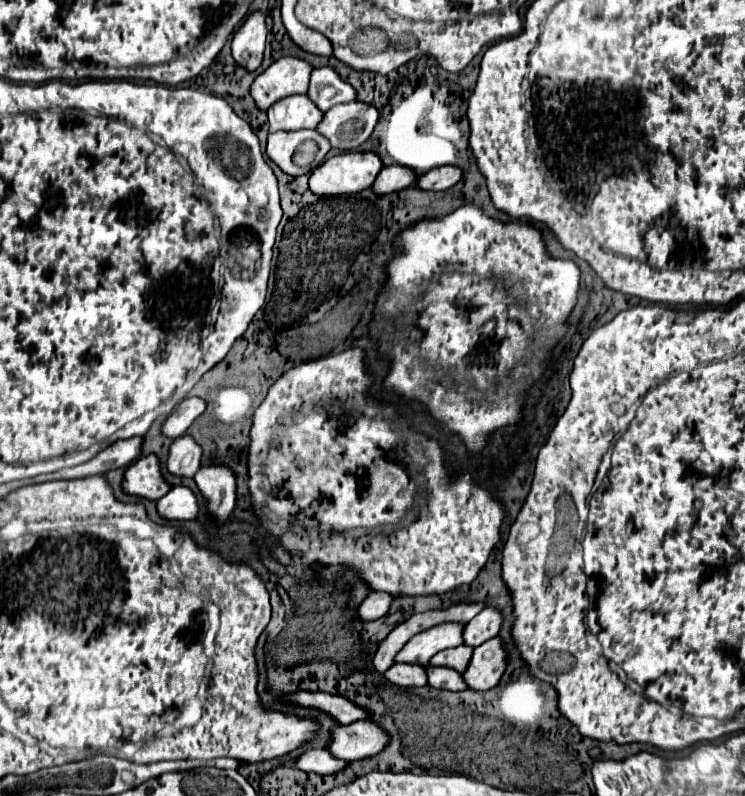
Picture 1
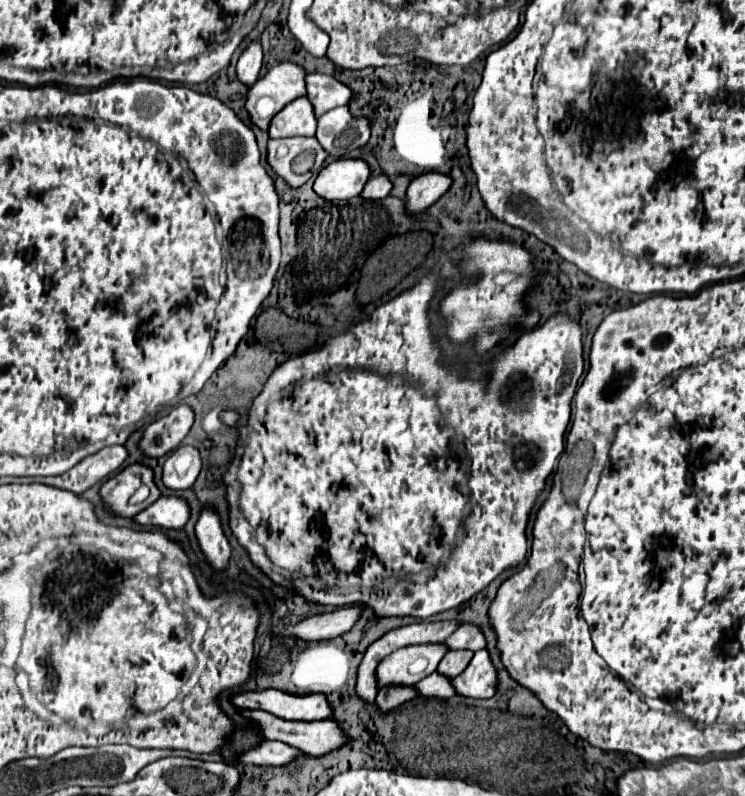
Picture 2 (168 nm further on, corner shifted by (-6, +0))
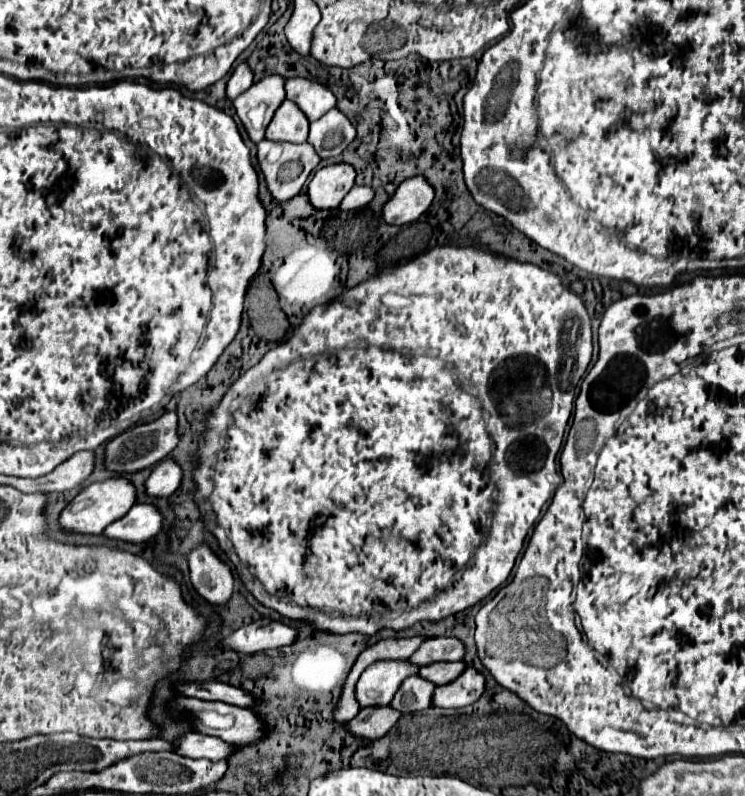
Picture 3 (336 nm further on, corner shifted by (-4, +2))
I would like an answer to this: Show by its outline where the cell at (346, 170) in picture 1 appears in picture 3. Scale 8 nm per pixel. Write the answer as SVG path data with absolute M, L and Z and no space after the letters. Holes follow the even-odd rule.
M338 163L316 171L308 185L308 197L314 209L334 209L354 185L356 171L352 165Z

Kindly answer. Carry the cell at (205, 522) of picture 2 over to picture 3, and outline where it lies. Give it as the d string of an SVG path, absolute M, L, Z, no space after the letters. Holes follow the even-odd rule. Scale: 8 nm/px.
M208 545L196 547L188 555L190 581L194 591L212 605L226 605L232 597L234 579L230 567L222 563Z

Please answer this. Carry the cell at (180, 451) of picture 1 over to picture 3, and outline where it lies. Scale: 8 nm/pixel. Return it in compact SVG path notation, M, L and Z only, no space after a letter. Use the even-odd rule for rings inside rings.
M166 459L152 469L144 485L150 497L170 497L180 487L180 481L182 469L172 459Z

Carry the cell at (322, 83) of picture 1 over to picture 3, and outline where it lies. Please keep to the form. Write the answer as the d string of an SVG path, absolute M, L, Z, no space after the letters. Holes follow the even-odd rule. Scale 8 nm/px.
M302 77L288 79L284 89L286 89L286 99L300 105L308 121L320 119L326 111L330 111L336 105L336 97L330 93L330 89L310 79Z

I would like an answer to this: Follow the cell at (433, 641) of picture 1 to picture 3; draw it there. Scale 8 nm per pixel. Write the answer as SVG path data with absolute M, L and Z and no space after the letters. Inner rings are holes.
M378 661L370 665L356 683L356 701L360 709L390 705L400 681L416 673L418 667L408 665L408 661Z

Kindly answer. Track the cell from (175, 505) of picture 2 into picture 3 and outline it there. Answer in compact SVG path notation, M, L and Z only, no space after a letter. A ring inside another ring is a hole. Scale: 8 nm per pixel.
M134 505L120 521L110 523L102 535L124 543L144 543L162 529L162 515L154 505Z

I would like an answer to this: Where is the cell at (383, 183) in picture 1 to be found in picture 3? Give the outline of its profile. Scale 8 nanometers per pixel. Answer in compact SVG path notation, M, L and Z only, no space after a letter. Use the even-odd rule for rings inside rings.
M354 185L350 189L350 193L342 199L342 203L338 205L338 211L356 211L360 207L366 207L374 197L372 187L362 187L362 185Z

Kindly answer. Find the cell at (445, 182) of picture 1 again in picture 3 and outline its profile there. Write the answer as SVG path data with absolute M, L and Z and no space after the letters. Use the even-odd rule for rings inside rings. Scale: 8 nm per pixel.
M412 177L398 185L396 193L384 203L382 219L388 225L406 225L416 221L432 203L434 189L424 177Z

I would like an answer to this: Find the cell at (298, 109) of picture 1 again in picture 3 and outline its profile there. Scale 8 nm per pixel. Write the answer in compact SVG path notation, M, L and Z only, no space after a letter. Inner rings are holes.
M284 101L268 129L266 129L266 139L276 141L276 143L304 143L308 137L308 119L304 113L300 113L298 105L292 105L292 101Z

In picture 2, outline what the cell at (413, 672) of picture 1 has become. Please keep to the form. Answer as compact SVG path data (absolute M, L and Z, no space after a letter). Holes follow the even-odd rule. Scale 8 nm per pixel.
M386 685L378 691L376 703L382 707L382 711L390 711L414 697L418 697L418 689L414 689L414 685Z

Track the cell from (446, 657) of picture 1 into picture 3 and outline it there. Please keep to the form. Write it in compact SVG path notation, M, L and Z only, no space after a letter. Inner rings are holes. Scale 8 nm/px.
M456 661L456 663L432 663L426 667L420 667L418 677L432 681L434 685L446 685L452 683L456 677L460 677L460 673L464 671L464 661Z

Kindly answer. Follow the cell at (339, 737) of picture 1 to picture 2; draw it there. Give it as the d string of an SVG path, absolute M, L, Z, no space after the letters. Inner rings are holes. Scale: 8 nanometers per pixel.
M248 711L244 713L256 721L268 741L282 741L298 747L306 755L320 757L342 749L352 741L336 721L284 721L270 713Z

